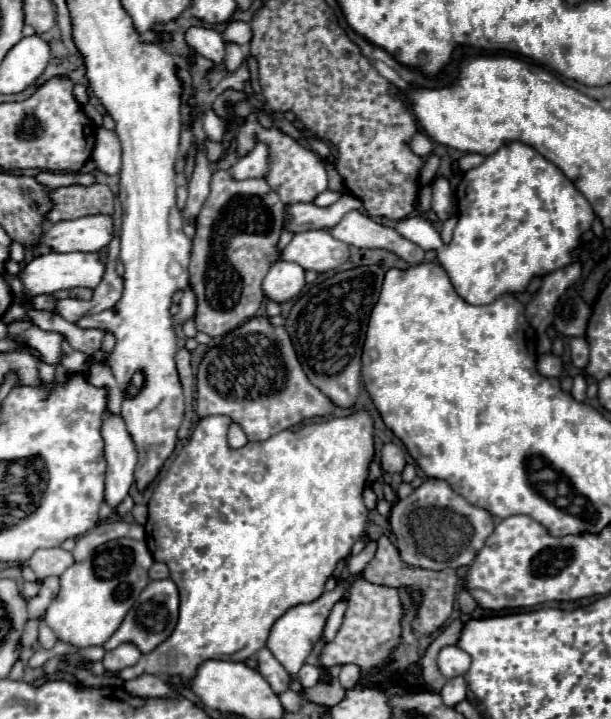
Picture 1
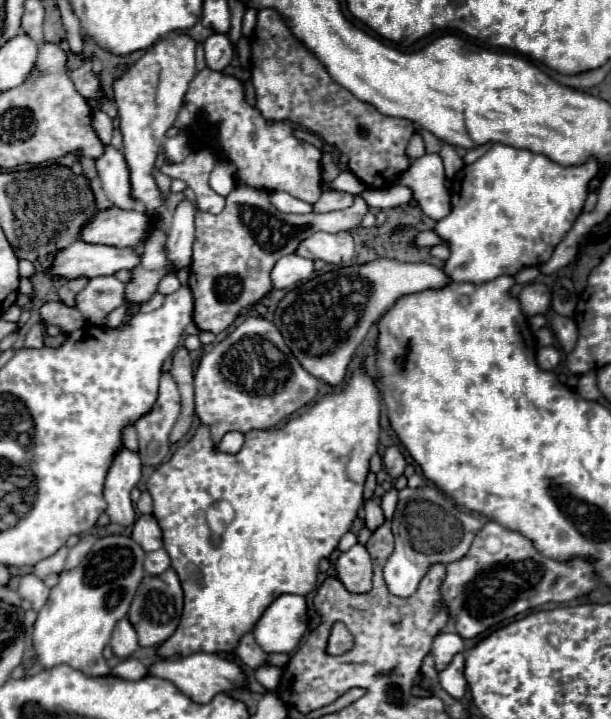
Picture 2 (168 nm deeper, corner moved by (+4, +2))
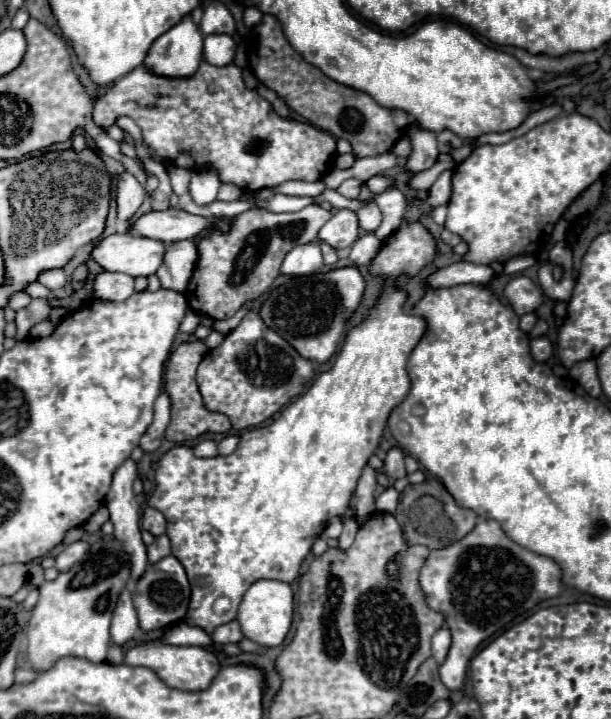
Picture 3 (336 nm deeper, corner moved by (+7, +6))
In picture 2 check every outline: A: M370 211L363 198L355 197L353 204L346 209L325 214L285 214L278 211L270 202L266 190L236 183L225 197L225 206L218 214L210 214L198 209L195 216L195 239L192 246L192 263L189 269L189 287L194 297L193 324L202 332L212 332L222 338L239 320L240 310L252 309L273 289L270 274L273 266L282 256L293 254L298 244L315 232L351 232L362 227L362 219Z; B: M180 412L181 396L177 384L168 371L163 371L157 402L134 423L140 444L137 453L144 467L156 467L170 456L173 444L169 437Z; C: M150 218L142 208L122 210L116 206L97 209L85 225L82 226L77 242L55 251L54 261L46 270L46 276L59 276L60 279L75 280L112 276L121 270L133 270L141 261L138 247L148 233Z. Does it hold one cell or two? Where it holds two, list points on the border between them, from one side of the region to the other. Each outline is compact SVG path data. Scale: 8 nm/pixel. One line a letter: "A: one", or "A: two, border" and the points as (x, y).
A: one
B: one
C: two, border (78, 239), (116, 247), (131, 246), (137, 248)

